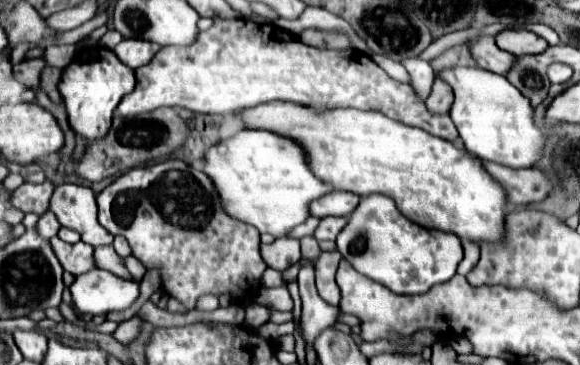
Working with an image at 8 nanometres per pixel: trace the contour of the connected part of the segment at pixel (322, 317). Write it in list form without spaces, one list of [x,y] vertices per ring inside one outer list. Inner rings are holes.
[[[301,259],[299,269],[299,293],[303,301],[303,313],[301,313],[301,339],[305,341],[305,347],[315,345],[315,339],[319,333],[327,327],[331,327],[337,319],[339,309],[327,305],[315,289],[315,261],[313,259]]]

